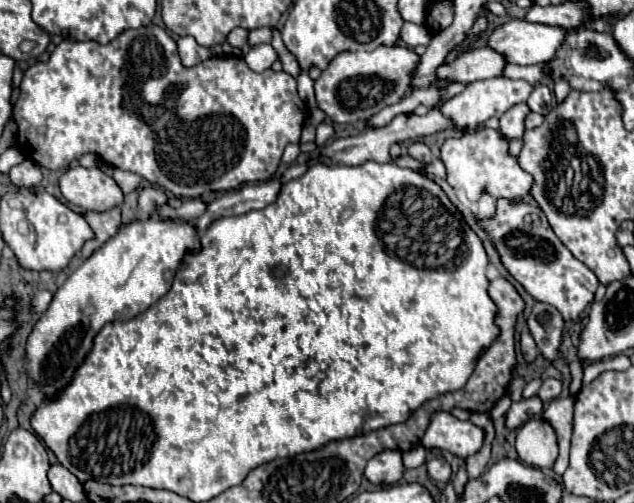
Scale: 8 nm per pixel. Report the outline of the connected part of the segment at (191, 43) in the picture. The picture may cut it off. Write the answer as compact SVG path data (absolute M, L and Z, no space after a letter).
M180 37L178 39L178 53L186 67L194 67L210 57L210 49L196 43L194 37Z

